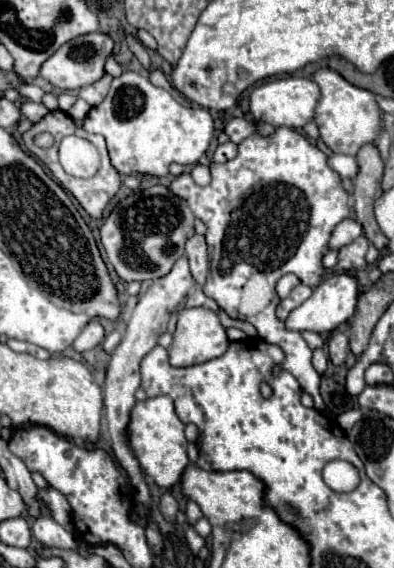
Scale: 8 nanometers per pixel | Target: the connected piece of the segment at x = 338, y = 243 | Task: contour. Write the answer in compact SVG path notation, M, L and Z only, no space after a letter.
M344 219L332 233L330 249L340 249L340 247L352 243L360 235L362 235L362 227L354 219Z

